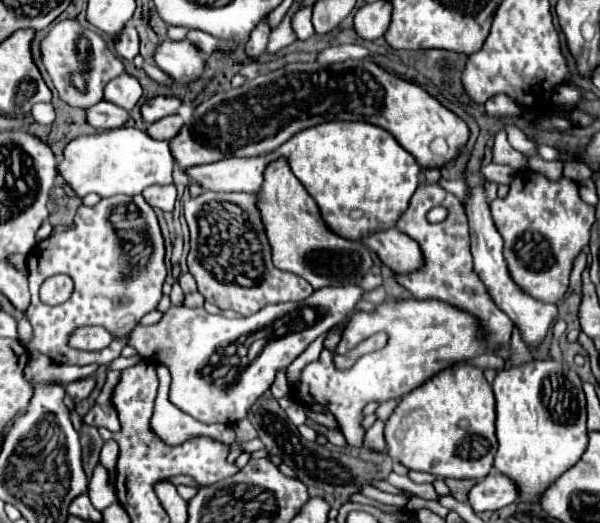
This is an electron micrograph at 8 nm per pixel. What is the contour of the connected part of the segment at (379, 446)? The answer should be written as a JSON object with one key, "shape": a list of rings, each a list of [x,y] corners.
{"shape":[[[376,421],[364,435],[364,443],[366,449],[372,451],[384,451],[386,443],[384,443],[384,421]]]}

